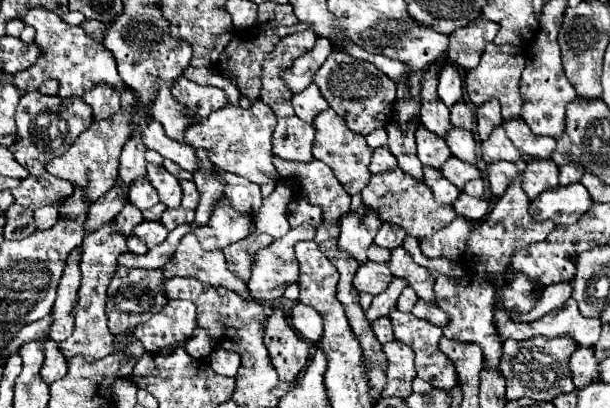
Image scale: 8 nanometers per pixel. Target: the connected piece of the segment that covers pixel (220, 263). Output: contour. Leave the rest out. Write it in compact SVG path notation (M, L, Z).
M194 233L182 237L176 253L164 265L164 277L194 277L212 287L232 289L238 295L248 293L246 283L228 269L224 253L220 249L204 251Z

